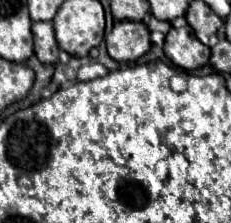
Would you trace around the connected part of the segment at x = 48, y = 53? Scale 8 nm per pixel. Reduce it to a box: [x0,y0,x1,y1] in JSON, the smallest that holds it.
[33,22,59,64]

